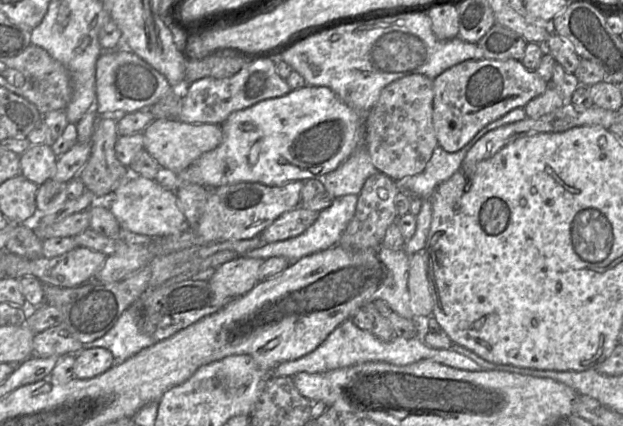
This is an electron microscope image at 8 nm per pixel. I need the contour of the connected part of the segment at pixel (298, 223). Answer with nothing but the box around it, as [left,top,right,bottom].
[258,206,319,244]

